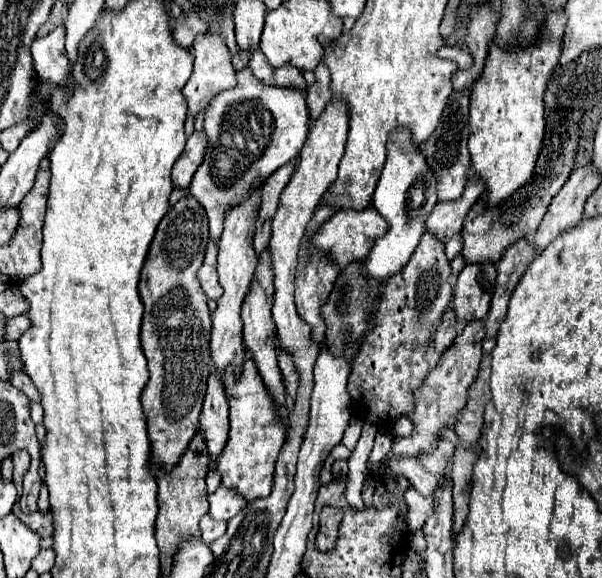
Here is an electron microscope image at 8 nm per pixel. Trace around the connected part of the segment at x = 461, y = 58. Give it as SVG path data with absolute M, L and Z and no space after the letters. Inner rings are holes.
M456 45L456 47L440 47L438 49L438 53L436 53L440 59L450 59L450 61L454 61L456 65L458 65L458 69L470 69L470 65L472 65L472 55L468 53L468 49L466 47L460 47L460 45Z

